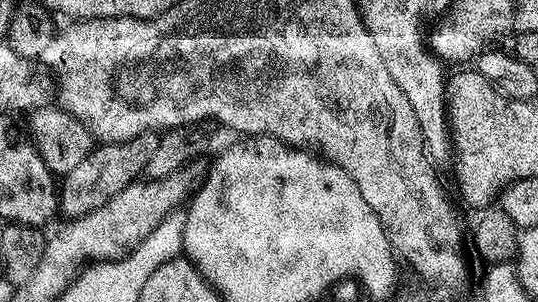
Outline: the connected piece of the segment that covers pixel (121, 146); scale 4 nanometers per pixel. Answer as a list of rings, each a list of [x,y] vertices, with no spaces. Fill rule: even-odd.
[[[156,132],[135,135],[135,139],[126,141],[110,141],[98,144],[89,158],[70,173],[64,174],[59,185],[59,209],[66,218],[82,217],[107,203],[107,199],[115,199],[123,187],[133,184],[144,174],[149,160],[153,158],[159,147],[160,136]]]

